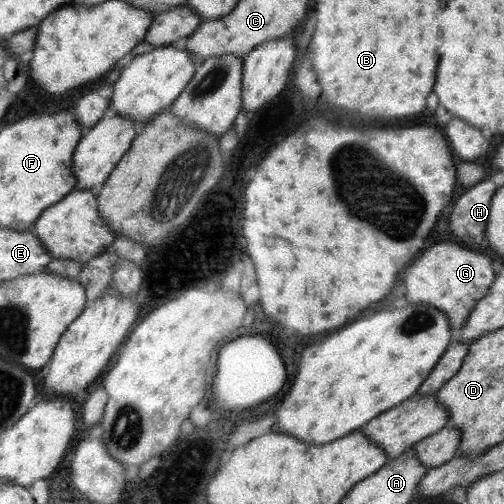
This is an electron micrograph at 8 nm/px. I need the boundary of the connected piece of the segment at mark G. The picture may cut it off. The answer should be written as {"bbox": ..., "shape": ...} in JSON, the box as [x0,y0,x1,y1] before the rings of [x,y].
{"bbox":[404,242,494,329],"shape":[[[438,242],[420,252],[404,274],[405,297],[409,304],[427,304],[445,312],[451,328],[461,329],[476,303],[485,297],[494,282],[492,262],[486,254],[452,242]]]}

